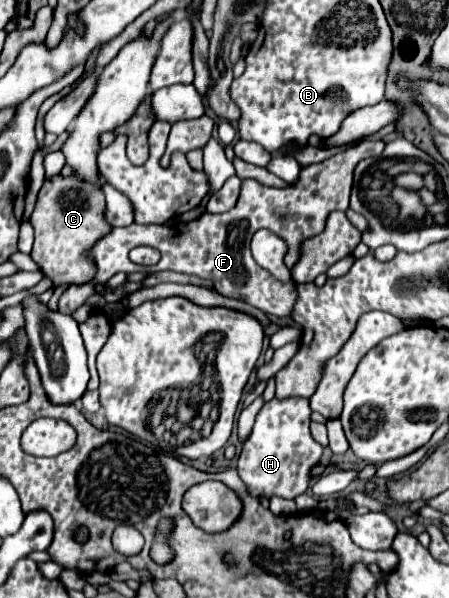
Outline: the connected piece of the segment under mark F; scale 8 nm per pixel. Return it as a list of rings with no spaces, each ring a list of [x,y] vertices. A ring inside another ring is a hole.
[[[362,142],[358,146],[352,146],[324,162],[310,164],[302,168],[300,180],[290,188],[266,188],[256,180],[244,180],[240,198],[236,206],[224,214],[208,214],[204,212],[200,218],[190,222],[178,222],[176,226],[158,226],[158,224],[130,224],[126,228],[112,228],[106,236],[102,236],[94,246],[88,250],[88,256],[94,260],[96,276],[86,284],[68,284],[68,288],[62,292],[58,300],[58,312],[62,314],[74,314],[90,296],[96,294],[94,284],[106,284],[114,274],[118,272],[162,272],[162,270],[174,270],[182,274],[194,274],[202,280],[210,280],[214,290],[228,298],[244,300],[264,314],[272,316],[290,316],[292,306],[296,302],[296,290],[290,284],[280,284],[266,268],[258,266],[256,260],[250,254],[250,240],[256,230],[268,228],[276,236],[280,236],[288,252],[284,256],[284,264],[288,268],[294,266],[298,260],[300,242],[320,234],[326,224],[326,216],[332,210],[346,210],[350,200],[350,188],[354,178],[354,168],[360,160],[370,158],[374,154],[384,152],[384,142]],[[136,246],[152,246],[160,250],[162,258],[156,266],[140,266],[134,264],[128,258],[128,252]]]

